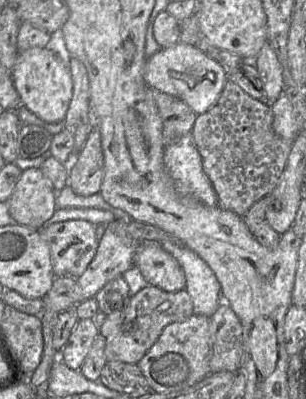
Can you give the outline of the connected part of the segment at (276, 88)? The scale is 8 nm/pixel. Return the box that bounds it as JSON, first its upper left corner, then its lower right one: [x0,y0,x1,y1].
[244,41,283,106]

